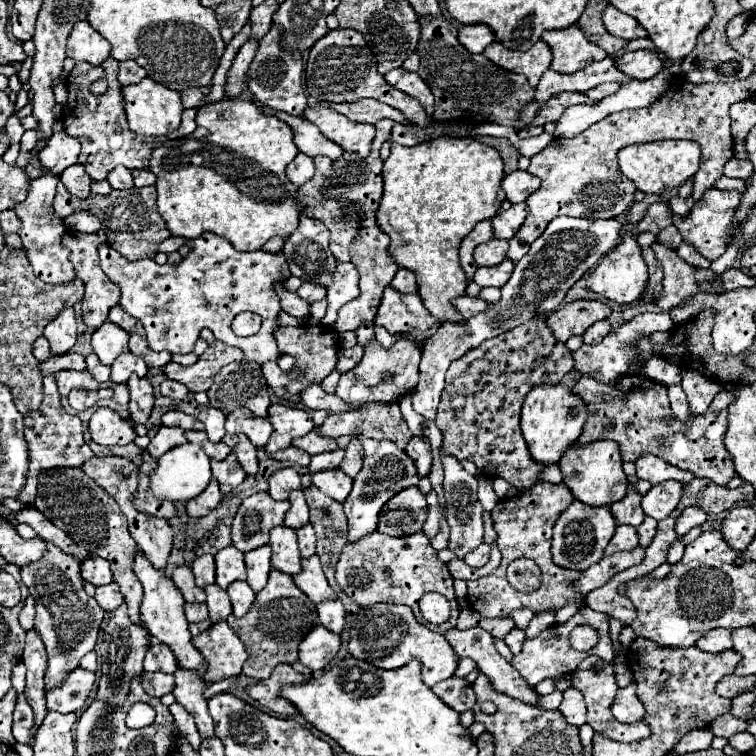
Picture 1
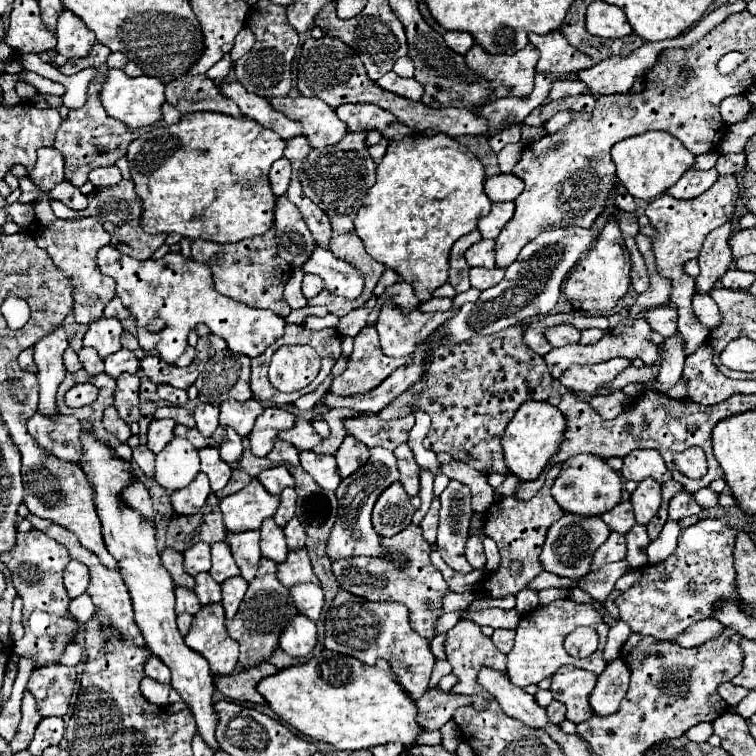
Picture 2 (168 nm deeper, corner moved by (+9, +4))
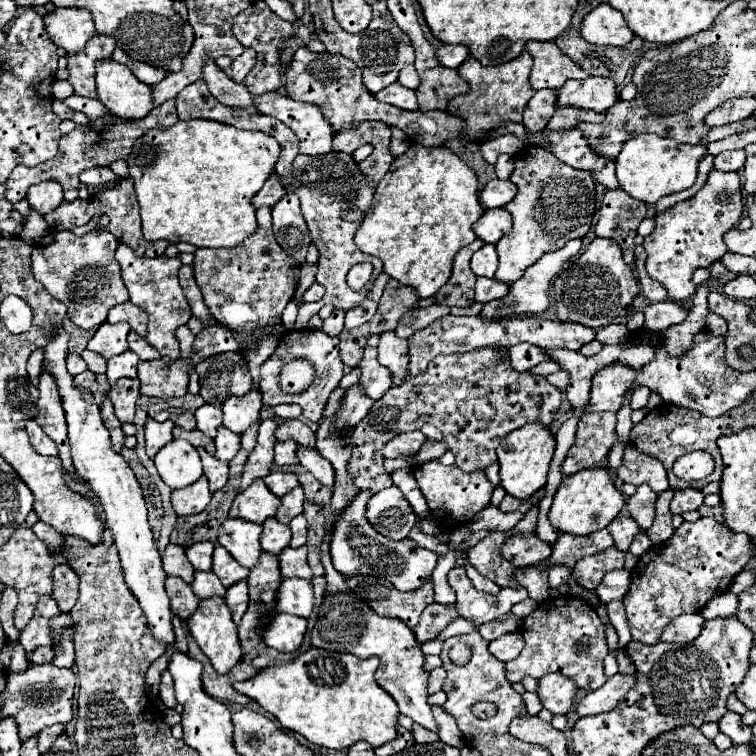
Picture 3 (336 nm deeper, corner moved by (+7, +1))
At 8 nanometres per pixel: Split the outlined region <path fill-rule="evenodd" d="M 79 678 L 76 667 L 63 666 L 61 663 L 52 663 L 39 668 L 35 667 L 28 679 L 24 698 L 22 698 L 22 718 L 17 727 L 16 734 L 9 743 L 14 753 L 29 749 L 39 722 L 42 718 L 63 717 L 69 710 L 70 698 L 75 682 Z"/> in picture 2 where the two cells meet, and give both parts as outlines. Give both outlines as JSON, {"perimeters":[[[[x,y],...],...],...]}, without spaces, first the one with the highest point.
{"perimeters":[[[[61,663],[34,668],[26,691],[35,698],[42,718],[63,717],[68,713],[69,699],[78,678],[78,668]]],[[[24,691],[24,698],[22,698],[22,718],[13,740],[9,743],[14,753],[29,749],[29,745],[33,740],[41,719],[42,716],[39,715],[35,698],[28,691]]]]}

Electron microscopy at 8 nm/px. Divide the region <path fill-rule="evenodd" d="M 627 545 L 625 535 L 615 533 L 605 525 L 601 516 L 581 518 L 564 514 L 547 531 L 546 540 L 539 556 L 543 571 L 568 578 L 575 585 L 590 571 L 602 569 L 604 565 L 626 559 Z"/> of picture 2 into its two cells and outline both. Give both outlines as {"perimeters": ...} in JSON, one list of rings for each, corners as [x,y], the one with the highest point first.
{"perimeters":[[[[564,514],[547,531],[546,540],[539,556],[539,563],[543,571],[568,578],[575,585],[578,580],[590,573],[593,553],[599,549],[611,535],[610,528],[605,525],[601,516],[581,518],[572,514]]],[[[611,532],[611,535],[599,549],[593,553],[590,571],[602,569],[604,565],[626,559],[627,545],[625,535]]]]}

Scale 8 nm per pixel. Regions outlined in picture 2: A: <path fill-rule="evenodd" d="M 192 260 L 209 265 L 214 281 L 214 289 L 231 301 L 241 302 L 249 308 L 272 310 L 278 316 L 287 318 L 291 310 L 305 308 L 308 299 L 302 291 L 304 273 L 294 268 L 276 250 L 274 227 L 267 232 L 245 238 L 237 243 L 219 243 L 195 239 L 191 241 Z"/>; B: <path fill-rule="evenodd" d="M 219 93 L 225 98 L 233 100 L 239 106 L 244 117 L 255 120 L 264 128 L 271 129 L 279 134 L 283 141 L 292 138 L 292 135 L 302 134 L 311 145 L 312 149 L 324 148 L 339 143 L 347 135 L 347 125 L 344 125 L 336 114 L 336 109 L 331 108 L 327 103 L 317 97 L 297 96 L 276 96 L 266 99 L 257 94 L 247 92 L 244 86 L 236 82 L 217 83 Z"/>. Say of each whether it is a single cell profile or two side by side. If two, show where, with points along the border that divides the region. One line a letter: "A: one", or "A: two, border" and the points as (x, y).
A: two, border (292, 269), (283, 287), (284, 299), (292, 309)
B: two, border (268, 99), (268, 102), (275, 109), (296, 120), (301, 126), (302, 133)

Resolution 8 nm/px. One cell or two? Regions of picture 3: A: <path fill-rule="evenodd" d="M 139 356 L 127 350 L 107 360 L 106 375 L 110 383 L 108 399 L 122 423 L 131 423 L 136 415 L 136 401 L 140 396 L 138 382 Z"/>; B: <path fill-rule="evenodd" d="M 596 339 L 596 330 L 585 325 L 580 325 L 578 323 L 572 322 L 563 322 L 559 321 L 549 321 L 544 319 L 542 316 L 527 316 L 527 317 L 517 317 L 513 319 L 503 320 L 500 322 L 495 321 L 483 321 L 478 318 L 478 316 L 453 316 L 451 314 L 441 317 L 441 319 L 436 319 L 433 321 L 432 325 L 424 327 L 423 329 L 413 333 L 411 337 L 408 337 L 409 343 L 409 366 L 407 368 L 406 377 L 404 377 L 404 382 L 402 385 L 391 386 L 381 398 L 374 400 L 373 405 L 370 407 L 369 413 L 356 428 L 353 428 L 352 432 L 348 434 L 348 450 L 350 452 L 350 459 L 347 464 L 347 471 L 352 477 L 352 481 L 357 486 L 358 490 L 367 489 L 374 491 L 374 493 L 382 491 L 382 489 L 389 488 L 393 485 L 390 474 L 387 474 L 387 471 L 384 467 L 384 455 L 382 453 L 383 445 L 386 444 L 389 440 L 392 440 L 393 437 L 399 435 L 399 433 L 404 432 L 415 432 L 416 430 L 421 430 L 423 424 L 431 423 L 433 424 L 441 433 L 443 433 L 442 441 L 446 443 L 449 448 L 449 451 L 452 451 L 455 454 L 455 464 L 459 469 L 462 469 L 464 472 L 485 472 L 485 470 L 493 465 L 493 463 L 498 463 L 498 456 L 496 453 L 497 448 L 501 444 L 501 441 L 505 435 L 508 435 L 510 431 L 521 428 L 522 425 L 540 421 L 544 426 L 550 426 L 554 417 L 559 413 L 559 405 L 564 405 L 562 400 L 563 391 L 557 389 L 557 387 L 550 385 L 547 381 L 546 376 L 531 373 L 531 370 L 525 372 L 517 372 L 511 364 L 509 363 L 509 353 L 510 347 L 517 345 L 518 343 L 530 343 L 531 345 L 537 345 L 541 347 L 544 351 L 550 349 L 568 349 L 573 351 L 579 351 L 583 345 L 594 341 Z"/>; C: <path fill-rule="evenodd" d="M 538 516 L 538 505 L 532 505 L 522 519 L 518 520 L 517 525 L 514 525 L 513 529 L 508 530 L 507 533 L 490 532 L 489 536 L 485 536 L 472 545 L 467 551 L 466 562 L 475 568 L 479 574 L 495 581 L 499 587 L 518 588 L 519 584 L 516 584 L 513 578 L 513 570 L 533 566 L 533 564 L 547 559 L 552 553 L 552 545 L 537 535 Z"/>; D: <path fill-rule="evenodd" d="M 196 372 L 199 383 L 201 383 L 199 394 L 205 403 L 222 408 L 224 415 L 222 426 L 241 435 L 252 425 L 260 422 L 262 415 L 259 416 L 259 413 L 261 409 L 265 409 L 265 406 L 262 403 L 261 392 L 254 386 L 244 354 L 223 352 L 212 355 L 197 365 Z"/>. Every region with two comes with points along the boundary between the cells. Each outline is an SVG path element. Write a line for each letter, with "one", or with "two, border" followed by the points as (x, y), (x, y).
A: two, border (137, 378), (121, 377), (110, 386)
B: two, border (508, 348), (486, 345), (441, 354), (435, 356), (423, 372), (404, 381)
C: two, border (507, 533), (500, 545), (499, 552), (515, 568)
D: two, border (254, 388), (241, 395), (229, 396), (222, 403), (222, 407)

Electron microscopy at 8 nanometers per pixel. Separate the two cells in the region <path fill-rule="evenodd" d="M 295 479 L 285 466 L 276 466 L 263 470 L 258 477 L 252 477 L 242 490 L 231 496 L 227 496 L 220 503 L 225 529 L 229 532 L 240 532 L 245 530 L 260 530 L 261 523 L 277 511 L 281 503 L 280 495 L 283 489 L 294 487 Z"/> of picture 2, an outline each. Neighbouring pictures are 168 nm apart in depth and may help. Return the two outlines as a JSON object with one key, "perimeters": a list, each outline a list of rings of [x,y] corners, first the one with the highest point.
{"perimeters":[[[[276,466],[263,470],[258,476],[263,487],[274,495],[281,495],[283,489],[295,486],[295,479],[285,466]]],[[[252,477],[242,490],[220,503],[225,529],[229,532],[260,530],[261,523],[277,511],[280,495],[267,491],[258,477]]]]}

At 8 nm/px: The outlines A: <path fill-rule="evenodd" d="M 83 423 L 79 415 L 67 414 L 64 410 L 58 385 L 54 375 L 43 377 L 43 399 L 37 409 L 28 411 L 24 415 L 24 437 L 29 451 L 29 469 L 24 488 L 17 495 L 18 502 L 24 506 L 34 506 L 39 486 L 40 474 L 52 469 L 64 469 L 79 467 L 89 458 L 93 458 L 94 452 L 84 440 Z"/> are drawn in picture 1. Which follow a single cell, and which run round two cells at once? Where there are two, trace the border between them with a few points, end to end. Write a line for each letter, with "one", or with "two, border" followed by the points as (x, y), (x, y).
A: one

